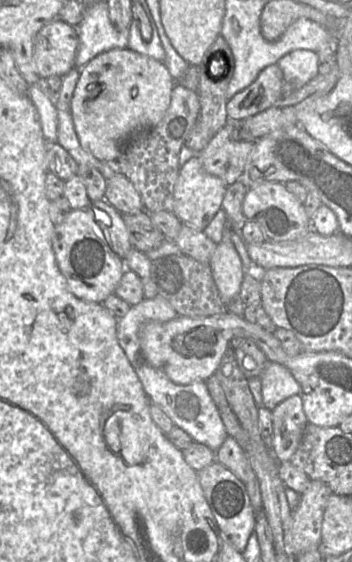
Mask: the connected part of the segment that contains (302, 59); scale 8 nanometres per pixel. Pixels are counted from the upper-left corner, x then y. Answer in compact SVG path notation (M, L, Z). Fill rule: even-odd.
M297 49L281 57L277 65L283 74L286 93L297 90L318 74L318 55L311 50Z

